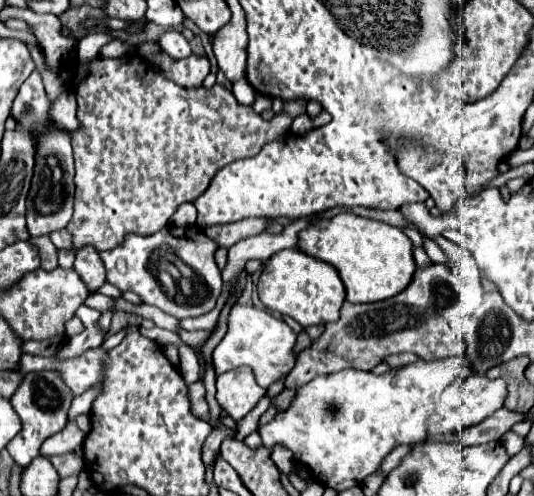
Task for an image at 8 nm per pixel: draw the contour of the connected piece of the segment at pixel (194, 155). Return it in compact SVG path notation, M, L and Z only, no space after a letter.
M127 55L119 59L95 57L87 65L85 77L73 85L77 97L79 131L71 133L73 159L75 159L75 213L67 227L73 235L73 249L93 245L97 251L117 247L125 235L153 235L169 225L171 215L181 203L195 201L211 183L213 175L225 165L255 157L265 143L283 137L291 121L305 113L305 103L283 103L285 113L275 115L271 121L261 119L251 107L237 103L231 91L221 85L211 89L197 87L187 91L177 83L171 83L165 75L155 71L147 59L139 55Z

